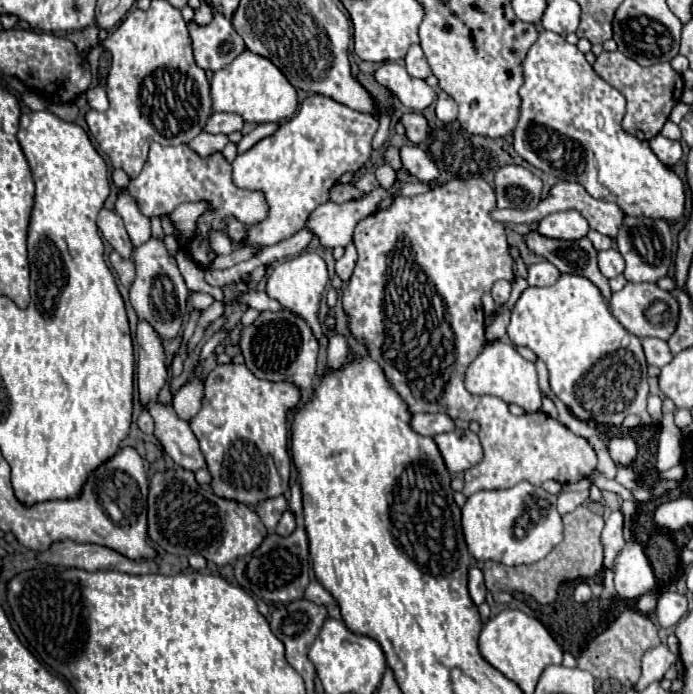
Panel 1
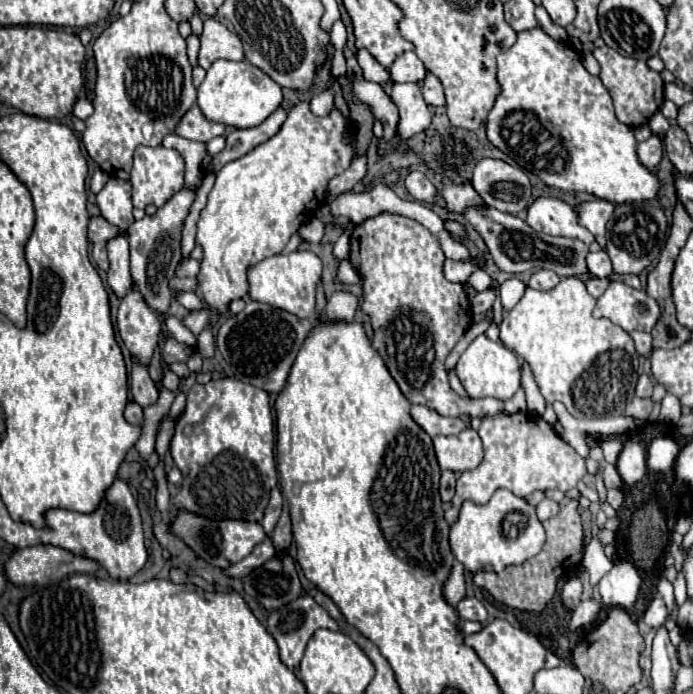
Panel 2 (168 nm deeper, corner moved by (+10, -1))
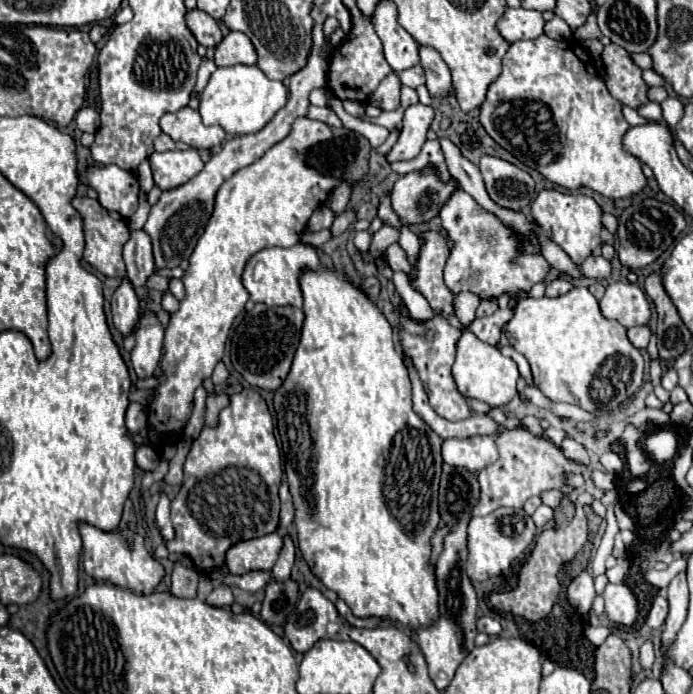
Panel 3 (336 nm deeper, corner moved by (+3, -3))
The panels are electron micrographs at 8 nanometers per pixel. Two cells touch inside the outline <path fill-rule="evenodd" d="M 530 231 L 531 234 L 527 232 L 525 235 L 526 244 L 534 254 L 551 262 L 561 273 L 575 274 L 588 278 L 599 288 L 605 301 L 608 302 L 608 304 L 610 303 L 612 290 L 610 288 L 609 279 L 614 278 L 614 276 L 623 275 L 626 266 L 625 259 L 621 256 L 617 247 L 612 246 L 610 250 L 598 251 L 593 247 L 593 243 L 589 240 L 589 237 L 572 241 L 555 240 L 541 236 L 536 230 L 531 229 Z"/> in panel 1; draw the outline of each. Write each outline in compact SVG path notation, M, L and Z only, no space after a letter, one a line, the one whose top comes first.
M536 230L527 232L527 247L536 255L548 260L559 269L559 272L575 274L591 280L608 304L611 301L612 290L609 279L603 276L598 265L598 250L593 247L589 237L579 240L555 240L541 236Z
M612 246L610 250L598 251L598 265L603 276L611 279L614 276L623 275L626 263L623 256L619 253L619 249Z

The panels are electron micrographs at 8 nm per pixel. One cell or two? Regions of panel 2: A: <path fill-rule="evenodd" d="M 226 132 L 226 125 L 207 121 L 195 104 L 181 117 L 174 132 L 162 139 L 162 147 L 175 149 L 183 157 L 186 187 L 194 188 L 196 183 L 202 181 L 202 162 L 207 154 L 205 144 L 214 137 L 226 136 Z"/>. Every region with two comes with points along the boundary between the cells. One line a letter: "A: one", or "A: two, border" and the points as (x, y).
A: two, border (174, 132), (189, 139), (204, 144)

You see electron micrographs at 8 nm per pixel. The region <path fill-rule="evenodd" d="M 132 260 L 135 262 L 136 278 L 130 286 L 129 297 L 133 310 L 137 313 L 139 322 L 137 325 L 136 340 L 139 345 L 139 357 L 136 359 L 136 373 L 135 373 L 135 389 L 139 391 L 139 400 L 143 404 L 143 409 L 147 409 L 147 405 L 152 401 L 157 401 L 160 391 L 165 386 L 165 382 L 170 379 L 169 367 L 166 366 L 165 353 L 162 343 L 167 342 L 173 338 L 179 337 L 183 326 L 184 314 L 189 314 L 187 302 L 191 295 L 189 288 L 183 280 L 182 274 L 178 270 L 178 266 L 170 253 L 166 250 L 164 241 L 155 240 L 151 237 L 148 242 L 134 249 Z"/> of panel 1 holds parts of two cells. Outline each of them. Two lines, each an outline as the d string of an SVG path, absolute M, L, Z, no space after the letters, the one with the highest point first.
M151 237L148 242L134 249L132 260L135 262L136 278L130 286L129 297L138 320L147 321L159 333L159 337L162 337L162 343L179 337L183 316L190 312L187 302L191 293L175 259L166 250L164 241Z
M139 321L136 329L139 357L135 360L135 389L139 391L143 409L147 409L147 405L158 400L157 396L169 381L170 374L159 333L147 321Z

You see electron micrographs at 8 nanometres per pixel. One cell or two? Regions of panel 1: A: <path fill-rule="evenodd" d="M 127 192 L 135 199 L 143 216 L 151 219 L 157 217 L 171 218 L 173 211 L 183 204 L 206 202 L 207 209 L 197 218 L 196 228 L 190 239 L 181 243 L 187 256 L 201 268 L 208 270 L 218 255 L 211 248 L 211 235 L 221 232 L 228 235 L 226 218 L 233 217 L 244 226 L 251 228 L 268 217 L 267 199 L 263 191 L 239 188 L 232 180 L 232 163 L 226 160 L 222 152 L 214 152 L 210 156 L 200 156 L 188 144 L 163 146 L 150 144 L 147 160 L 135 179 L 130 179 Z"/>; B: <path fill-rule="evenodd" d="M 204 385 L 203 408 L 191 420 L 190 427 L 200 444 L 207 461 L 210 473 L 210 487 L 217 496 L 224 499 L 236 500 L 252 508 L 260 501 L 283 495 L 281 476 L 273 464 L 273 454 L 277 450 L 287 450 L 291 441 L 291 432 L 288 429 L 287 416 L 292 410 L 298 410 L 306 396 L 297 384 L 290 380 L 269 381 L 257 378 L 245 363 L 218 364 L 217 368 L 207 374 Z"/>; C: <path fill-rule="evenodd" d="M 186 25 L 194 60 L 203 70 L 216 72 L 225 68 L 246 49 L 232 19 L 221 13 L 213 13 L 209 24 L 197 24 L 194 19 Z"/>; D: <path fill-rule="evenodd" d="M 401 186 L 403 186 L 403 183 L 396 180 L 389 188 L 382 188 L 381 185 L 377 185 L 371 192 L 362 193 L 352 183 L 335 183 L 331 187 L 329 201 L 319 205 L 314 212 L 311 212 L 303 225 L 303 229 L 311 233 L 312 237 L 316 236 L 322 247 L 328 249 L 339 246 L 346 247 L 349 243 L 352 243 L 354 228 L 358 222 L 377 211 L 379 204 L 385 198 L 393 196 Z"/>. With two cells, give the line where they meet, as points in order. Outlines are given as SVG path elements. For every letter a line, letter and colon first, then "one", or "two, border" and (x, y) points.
A: one
B: one
C: one
D: two, border (362, 194), (340, 203), (329, 201)

